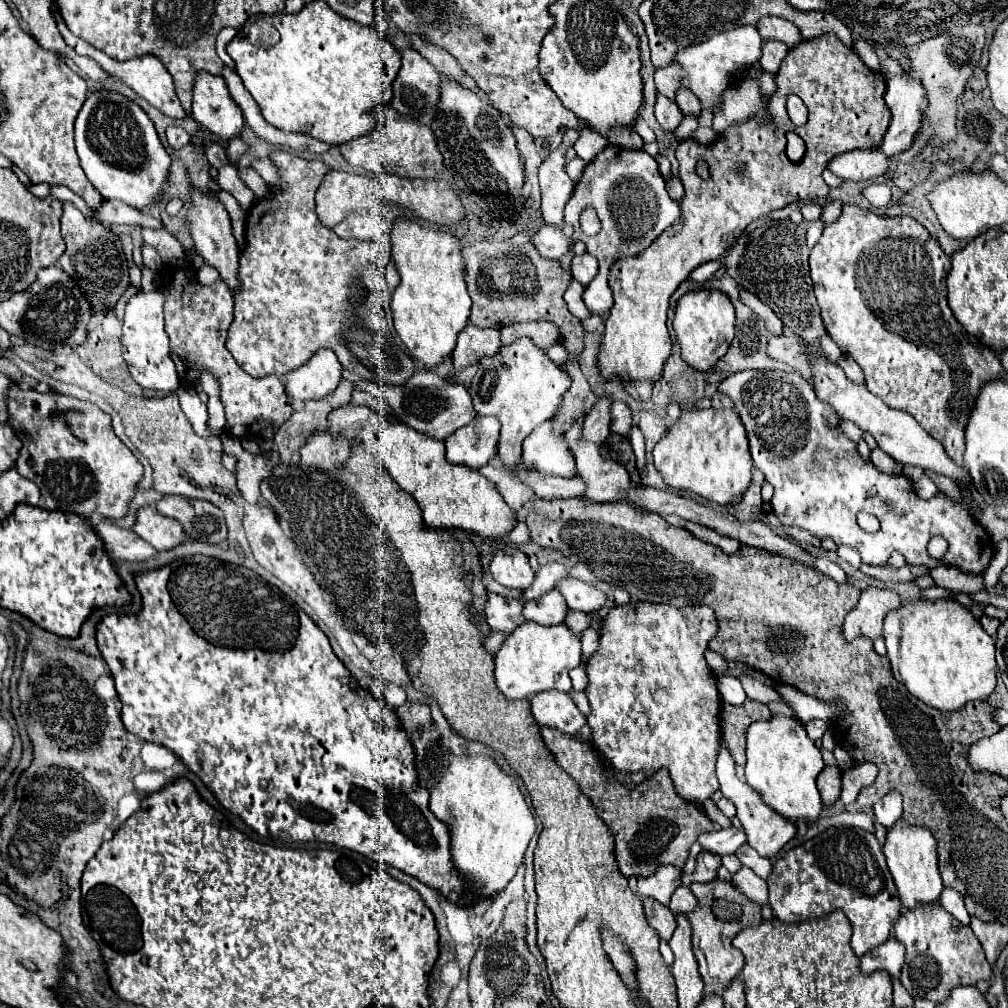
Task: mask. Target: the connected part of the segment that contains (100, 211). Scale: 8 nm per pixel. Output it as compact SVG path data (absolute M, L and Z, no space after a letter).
M114 199L114 201L102 201L98 209L92 209L94 217L106 225L142 225L142 227L150 227L150 229L160 229L164 227L162 221L144 215L140 211L136 211L134 207Z

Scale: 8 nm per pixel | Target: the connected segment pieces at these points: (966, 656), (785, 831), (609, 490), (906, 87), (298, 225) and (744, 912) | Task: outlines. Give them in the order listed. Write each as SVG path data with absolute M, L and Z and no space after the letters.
M918 599L914 603L902 605L898 611L890 611L884 619L884 639L888 649L888 659L892 663L894 677L906 685L906 689L924 701L926 705L940 711L956 711L968 701L986 699L996 687L996 659L994 659L994 639L986 635L978 619L960 605L956 599Z
M724 739L720 743L716 775L718 775L718 781L720 781L722 795L728 797L736 805L736 817L740 819L740 823L742 823L746 835L748 835L748 845L754 847L762 857L774 857L796 835L796 827L794 827L794 823L786 823L786 819L782 819L782 815L774 815L774 811L770 811L770 807L766 807L762 803L762 797L758 795L758 791L754 791L748 783L740 781L734 775L734 759L732 759L730 751L726 751Z
M584 417L577 419L566 433L566 441L576 457L576 468L588 485L588 499L608 503L620 499L622 491L630 487L628 471L616 461L602 457L598 445L587 442L581 433Z
M872 43L874 47L882 47L892 59L896 59L900 65L902 65L902 73L900 75L892 75L888 81L886 81L886 105L890 107L892 111L892 121L890 121L890 127L888 127L888 133L884 135L884 141L882 141L882 147L880 151L888 157L894 157L896 153L908 149L914 141L914 135L918 133L920 129L920 123L924 119L924 111L928 109L928 97L926 97L926 89L922 87L920 79L916 79L908 67L908 47L898 47L896 43Z
M274 149L268 153L268 157L274 161L278 175L280 175L280 185L272 187L270 195L264 199L256 199L254 205L248 209L248 219L246 219L246 247L240 251L240 291L234 295L234 321L228 329L228 339L226 339L226 347L232 353L234 361L252 377L266 377L266 375L278 375L284 381L284 375L296 367L300 367L302 363L306 363L306 359L310 359L316 349L332 349L338 357L338 361L342 363L344 369L354 371L354 375L364 377L368 381L380 381L380 383L390 383L390 385L402 385L404 381L410 379L410 375L414 373L414 361L408 357L408 353L400 347L400 343L392 337L388 323L386 323L386 313L384 307L380 303L380 293L374 285L374 271L376 271L376 243L374 241L356 241L356 239L342 239L338 237L332 229L322 227L320 219L314 213L314 193L318 191L324 175L330 171L330 167L326 167L322 161L306 161L300 159L296 155L290 155L286 151Z
M714 879L710 883L694 883L690 885L690 889L698 899L694 911L688 913L688 919L692 923L692 947L700 965L700 975L704 979L706 993L722 993L722 989L736 975L742 973L742 965L744 965L744 955L738 949L734 949L732 939L744 927L758 925L762 921L760 905L750 901L732 883L720 879Z

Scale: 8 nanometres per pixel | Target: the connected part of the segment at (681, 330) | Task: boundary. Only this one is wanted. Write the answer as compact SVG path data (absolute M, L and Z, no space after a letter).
M692 289L678 299L674 311L674 331L682 351L682 359L698 371L706 371L726 355L734 339L734 305L724 291L718 289Z

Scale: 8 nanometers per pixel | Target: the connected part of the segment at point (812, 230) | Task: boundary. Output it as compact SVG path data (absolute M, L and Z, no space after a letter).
M816 219L816 221L808 223L808 227L806 227L806 241L808 241L808 245L814 245L820 239L822 229L824 229L822 219Z

